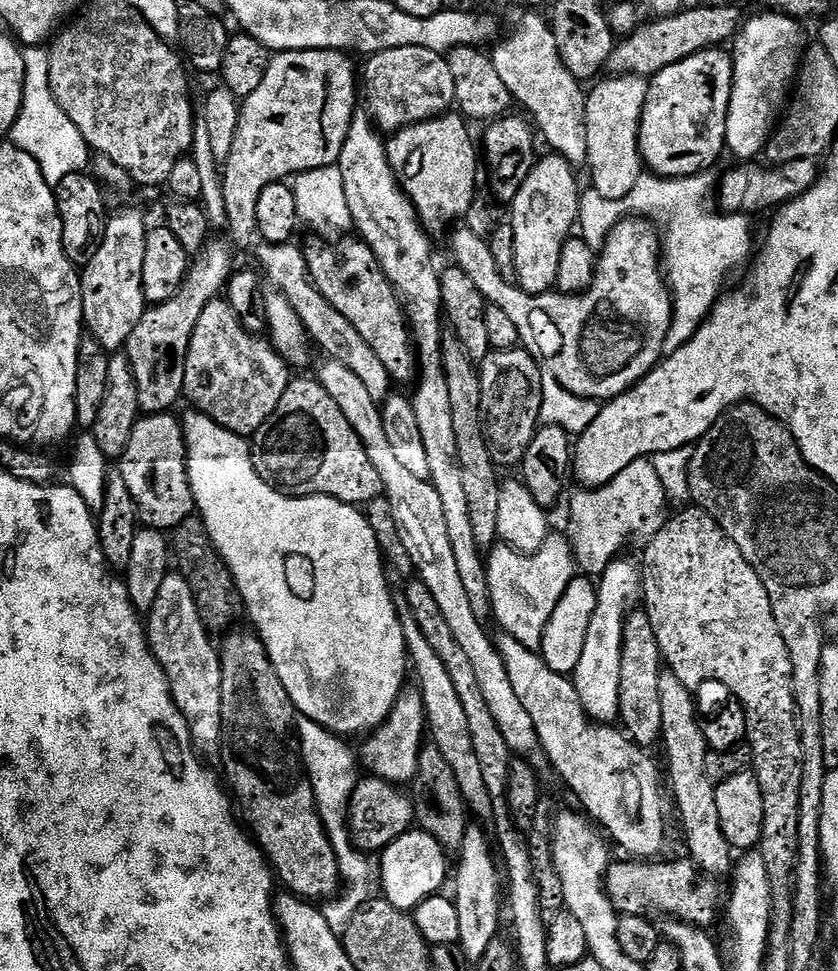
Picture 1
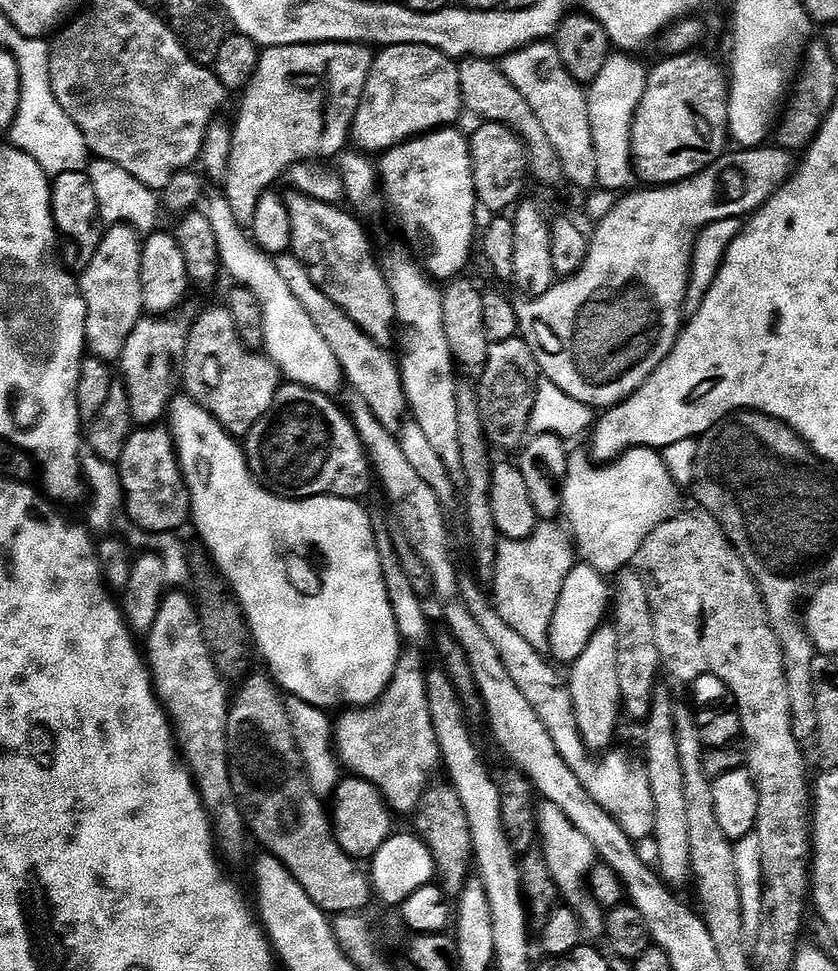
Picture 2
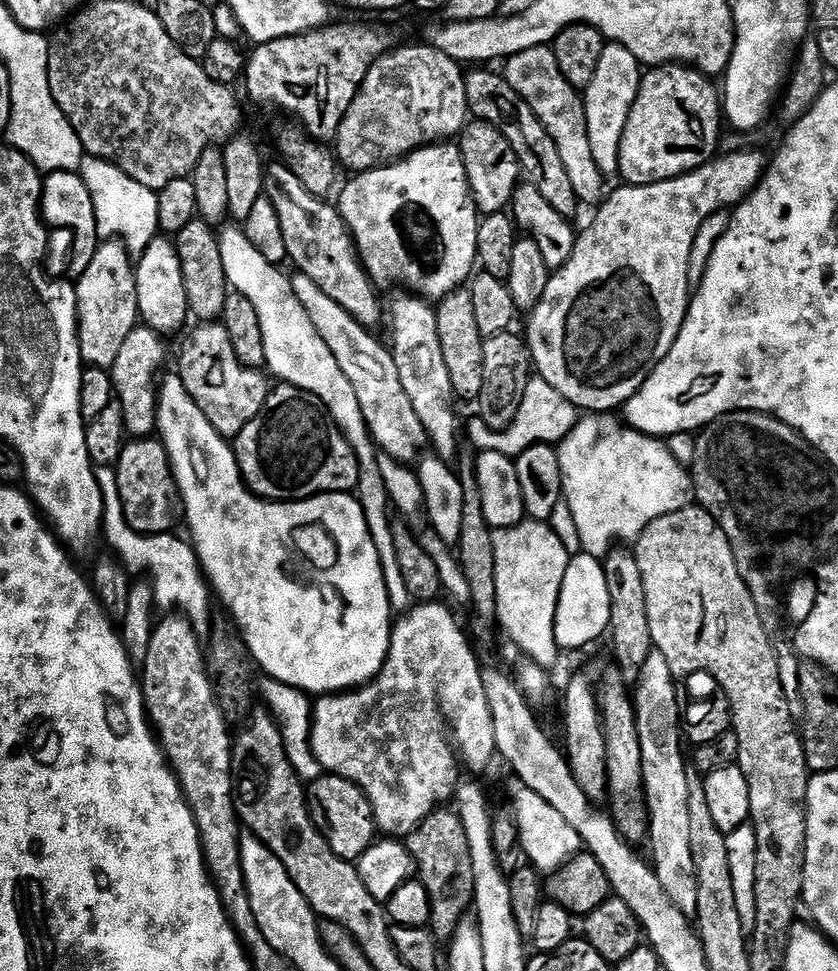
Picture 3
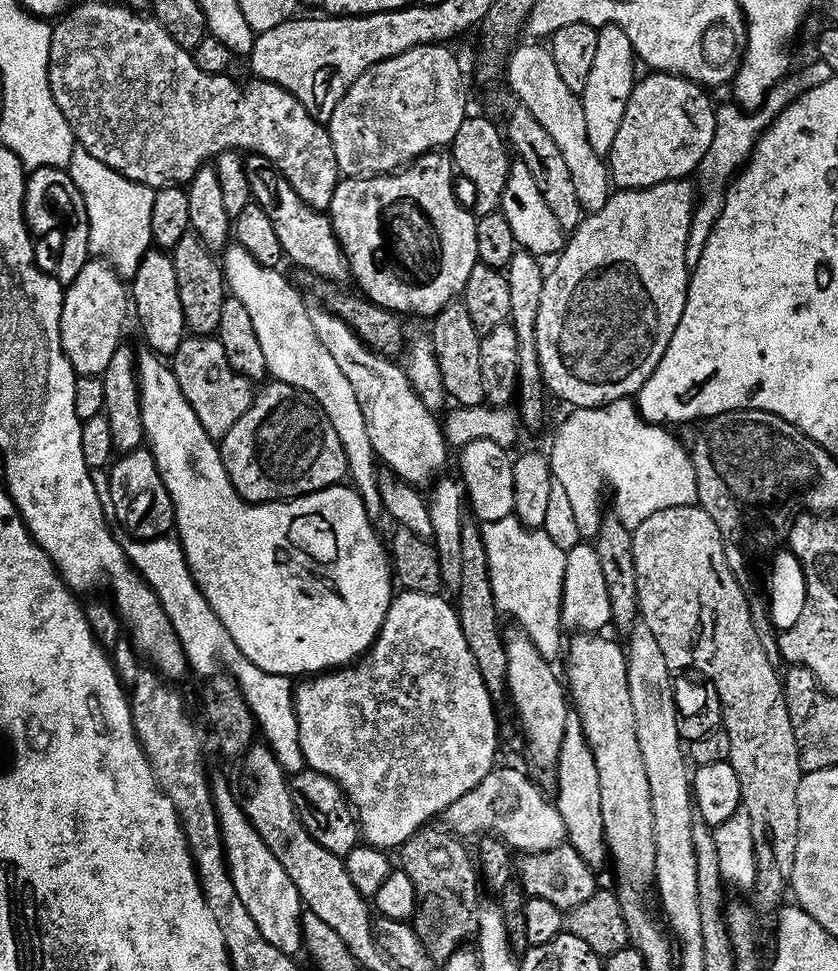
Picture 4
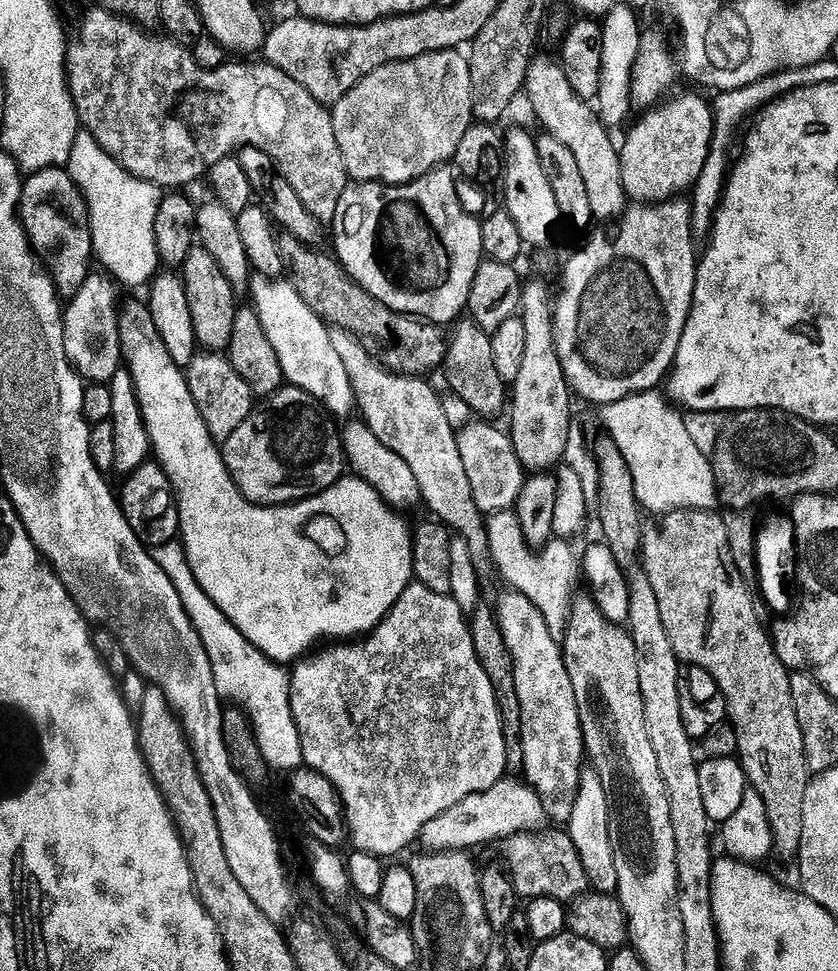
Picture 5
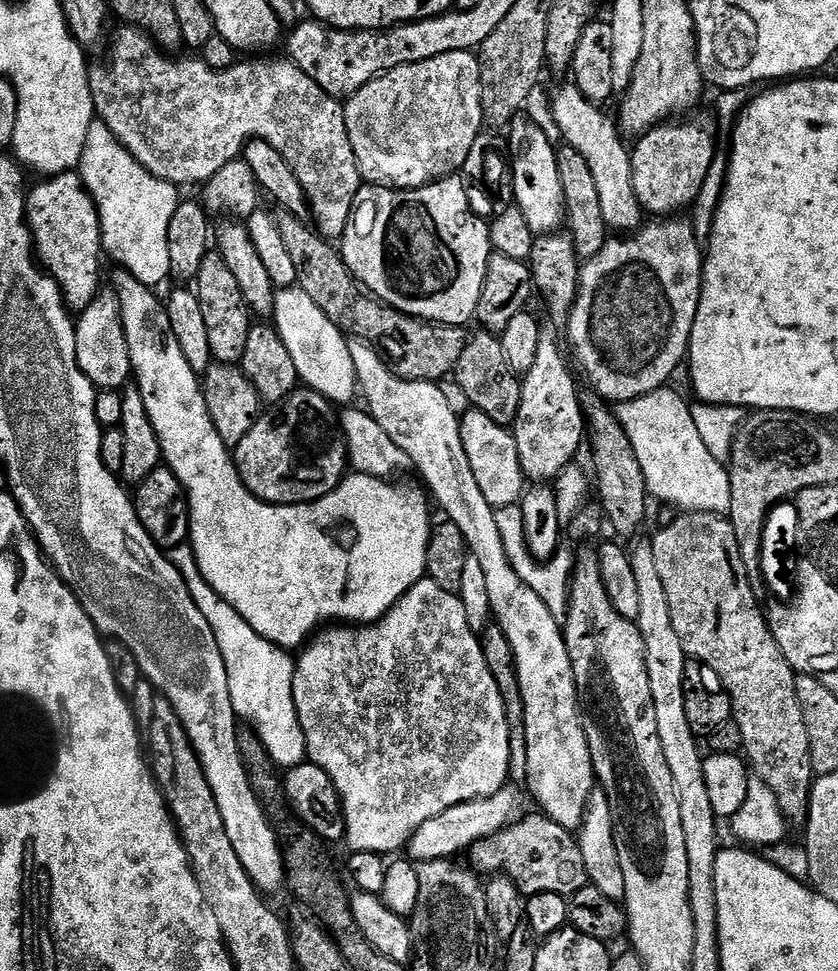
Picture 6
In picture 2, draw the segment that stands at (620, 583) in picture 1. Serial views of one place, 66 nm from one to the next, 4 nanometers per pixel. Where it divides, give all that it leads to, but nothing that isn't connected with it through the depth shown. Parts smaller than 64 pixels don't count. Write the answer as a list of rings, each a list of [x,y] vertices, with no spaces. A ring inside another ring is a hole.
[[[601,626],[590,638],[586,650],[578,654],[578,658],[570,666],[572,672],[566,676],[566,683],[570,690],[570,698],[574,702],[574,718],[578,722],[578,730],[582,734],[582,742],[593,754],[603,753],[613,747],[612,739],[616,736],[616,723],[622,720],[622,705],[618,690],[618,634],[615,627]]]

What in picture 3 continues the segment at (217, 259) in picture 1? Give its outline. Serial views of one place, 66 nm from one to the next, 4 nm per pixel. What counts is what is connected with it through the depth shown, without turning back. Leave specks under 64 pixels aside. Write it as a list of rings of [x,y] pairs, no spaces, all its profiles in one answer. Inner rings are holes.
[[[137,326],[126,338],[118,358],[114,358],[110,369],[114,400],[121,404],[124,430],[132,438],[148,438],[156,432],[156,411],[160,390],[158,381],[165,371],[164,359],[168,348],[164,345],[165,337],[147,326]]]

